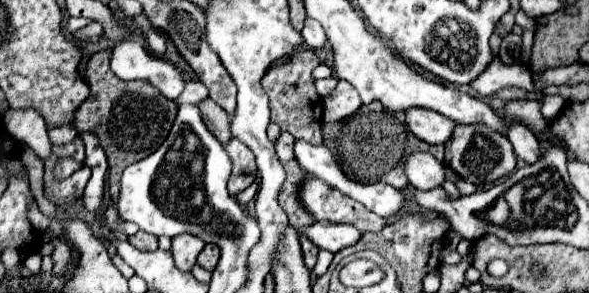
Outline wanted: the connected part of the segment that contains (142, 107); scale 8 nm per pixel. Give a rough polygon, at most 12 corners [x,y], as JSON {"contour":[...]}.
{"contour":[[110,50],[88,60],[78,132],[98,134],[116,200],[124,168],[166,140],[178,110],[124,82]]}

